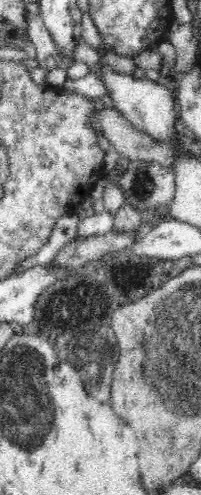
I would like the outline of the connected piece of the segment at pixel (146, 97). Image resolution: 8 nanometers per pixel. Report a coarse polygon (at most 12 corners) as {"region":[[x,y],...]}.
{"region":[[81,37],[71,63],[102,78],[114,108],[168,141],[178,132],[176,96],[145,77],[112,71]]}

